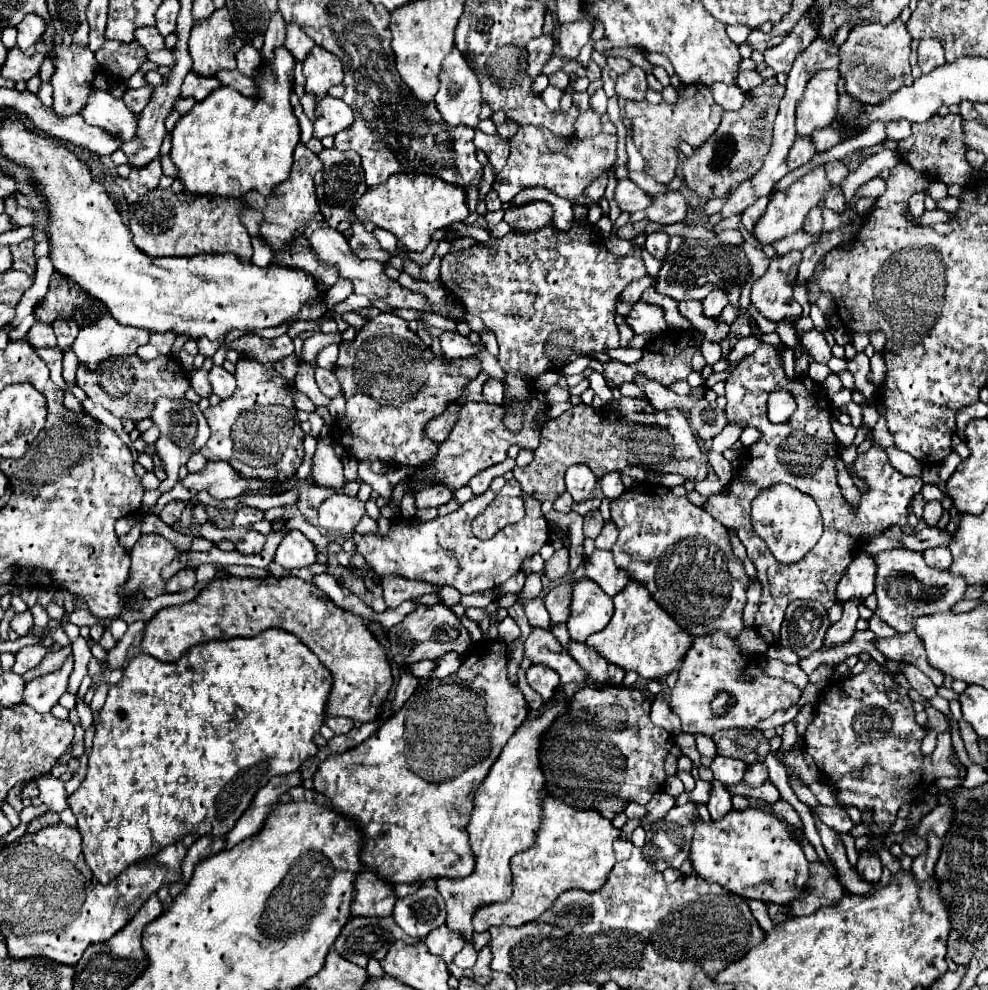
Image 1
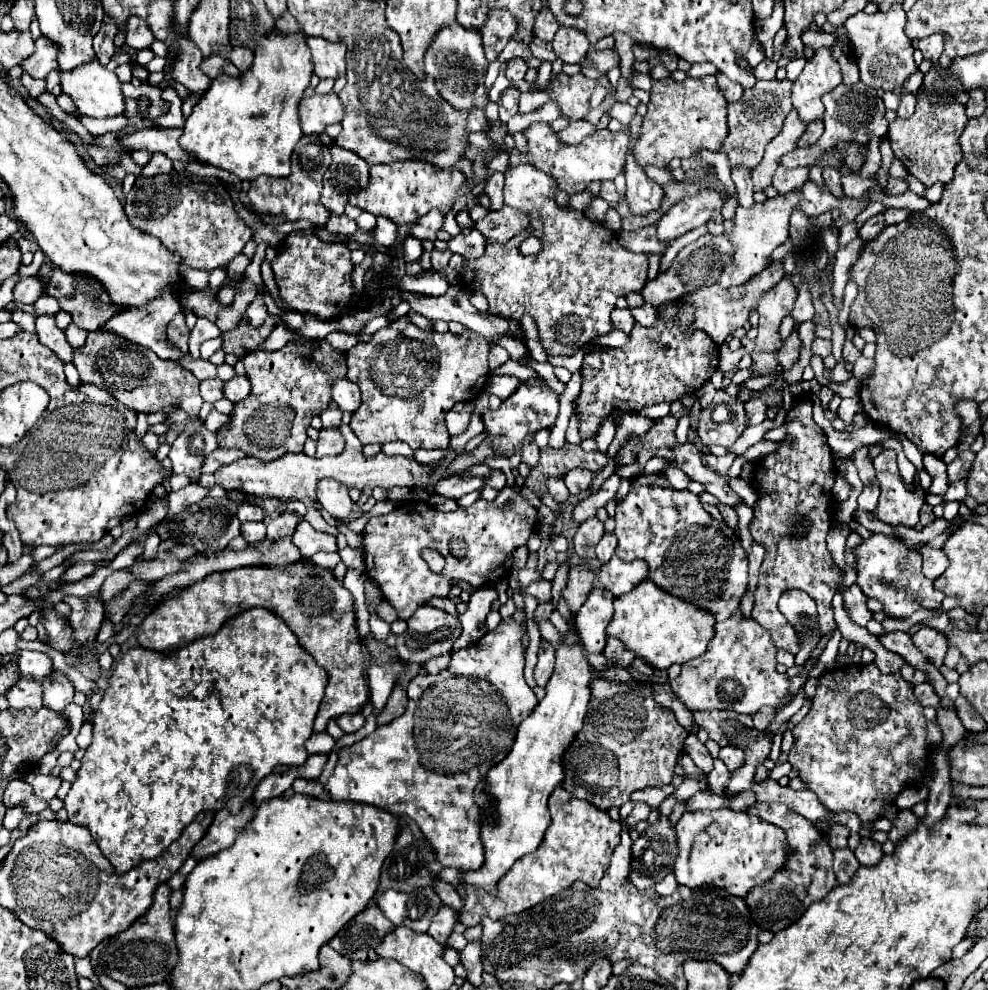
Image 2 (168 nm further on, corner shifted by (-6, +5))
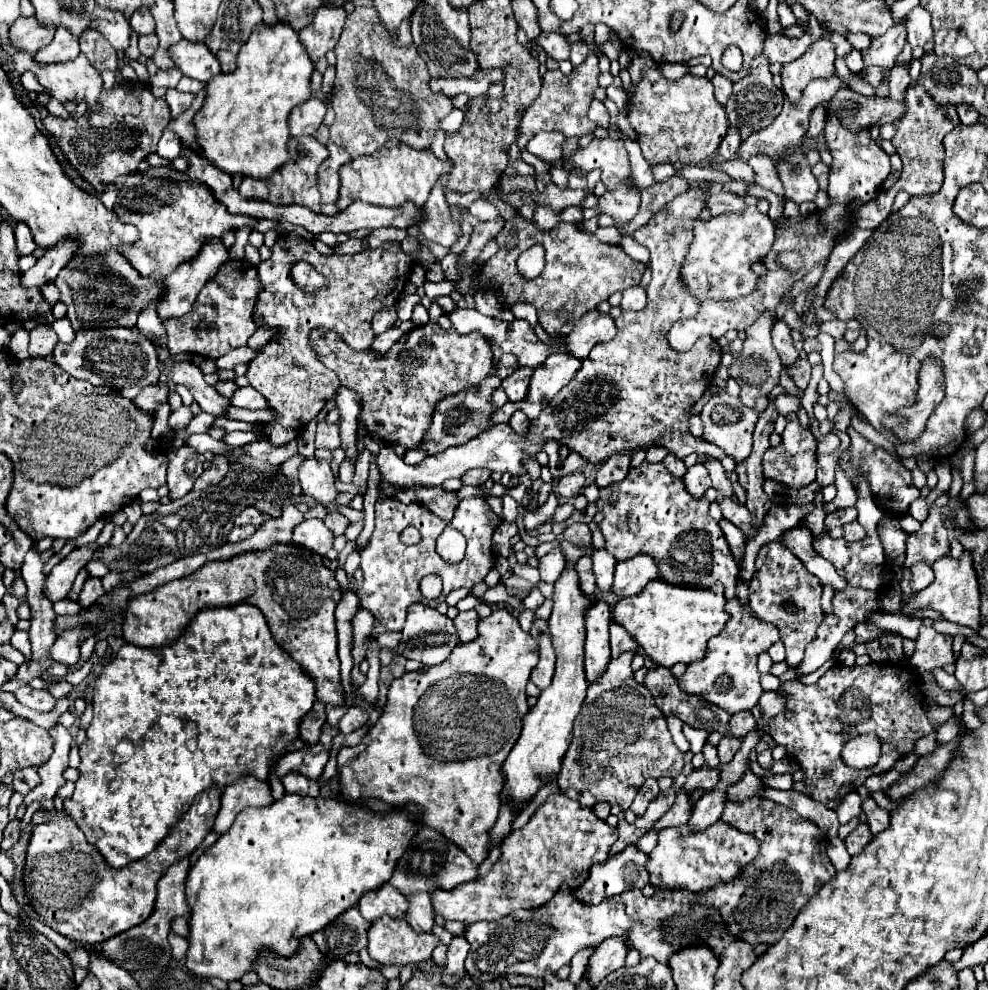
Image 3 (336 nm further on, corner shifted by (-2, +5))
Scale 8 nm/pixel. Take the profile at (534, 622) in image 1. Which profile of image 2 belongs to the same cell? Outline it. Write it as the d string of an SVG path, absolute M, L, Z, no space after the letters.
M539 580L539 582L531 582L527 586L527 592L533 594L539 602L547 602L551 598L551 582L547 580Z

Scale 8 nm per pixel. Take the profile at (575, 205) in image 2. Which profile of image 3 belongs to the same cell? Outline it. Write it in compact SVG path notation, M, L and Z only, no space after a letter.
M539 206L539 208L535 210L535 214L533 214L533 220L535 220L535 224L537 224L539 228L553 228L553 226L557 226L557 224L561 222L559 212L555 212L555 210L549 208L549 206Z

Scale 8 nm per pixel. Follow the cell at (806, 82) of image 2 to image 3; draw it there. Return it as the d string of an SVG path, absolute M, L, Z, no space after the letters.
M817 40L813 42L803 56L797 60L783 64L783 92L791 102L797 102L803 94L803 88L815 78L827 78L835 74L835 50L829 40Z

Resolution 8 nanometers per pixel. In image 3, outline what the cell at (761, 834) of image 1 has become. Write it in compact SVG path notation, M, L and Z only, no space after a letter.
M717 820L711 828L705 828L699 834L687 832L687 824L677 828L665 828L659 832L659 844L649 854L649 872L651 884L667 890L695 890L705 892L721 882L735 880L741 870L755 860L759 854L759 840L747 832L735 830L731 824Z

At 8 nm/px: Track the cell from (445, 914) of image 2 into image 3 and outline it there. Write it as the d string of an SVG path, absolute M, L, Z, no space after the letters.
M417 892L413 896L409 896L409 910L407 910L407 922L411 924L411 928L419 934L423 932L431 932L435 926L433 920L433 904L431 904L431 894L427 892Z

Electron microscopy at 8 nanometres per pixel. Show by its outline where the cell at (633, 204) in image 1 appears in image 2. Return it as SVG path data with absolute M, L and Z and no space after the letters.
M601 182L601 192L599 192L597 196L599 196L599 198L603 198L603 200L607 200L611 208L615 208L615 204L617 204L619 200L623 200L623 196L619 196L619 194L617 194L617 190L615 190L615 184L613 184L613 182Z

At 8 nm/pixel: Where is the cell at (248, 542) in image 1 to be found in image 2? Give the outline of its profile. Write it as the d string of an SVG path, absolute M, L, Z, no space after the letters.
M245 522L241 524L241 536L247 542L259 542L265 536L265 524L263 522Z

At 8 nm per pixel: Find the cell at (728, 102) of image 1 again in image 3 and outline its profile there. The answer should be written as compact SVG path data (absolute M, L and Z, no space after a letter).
M715 74L711 82L713 82L713 86L715 86L715 98L719 100L719 104L725 104L725 102L729 100L731 92L733 92L733 82L727 80L727 78L721 76L721 74Z

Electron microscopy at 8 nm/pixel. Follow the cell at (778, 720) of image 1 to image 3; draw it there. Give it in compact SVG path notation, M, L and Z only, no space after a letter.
M743 710L739 714L733 714L731 718L731 732L735 732L737 738L743 738L753 726L755 726L755 716L751 714L751 710Z

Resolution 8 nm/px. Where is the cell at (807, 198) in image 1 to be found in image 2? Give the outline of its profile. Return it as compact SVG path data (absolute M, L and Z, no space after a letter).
M789 192L785 196L765 200L763 204L753 204L751 208L737 208L733 216L733 228L725 232L725 236L733 244L733 266L723 266L721 278L717 282L721 288L745 284L751 276L769 266L771 252L789 238L789 216L793 206L799 206L799 192Z

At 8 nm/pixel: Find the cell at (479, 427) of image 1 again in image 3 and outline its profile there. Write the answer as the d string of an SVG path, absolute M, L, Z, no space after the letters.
M551 354L541 368L537 368L531 376L529 390L525 400L543 402L553 400L559 390L575 376L579 370L579 360L567 354Z

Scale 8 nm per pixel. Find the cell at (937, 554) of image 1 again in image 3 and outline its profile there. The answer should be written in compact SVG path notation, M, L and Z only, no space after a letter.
M913 564L911 566L911 572L913 572L913 580L911 580L911 586L915 590L923 590L927 588L931 582L933 582L933 568L929 564Z

